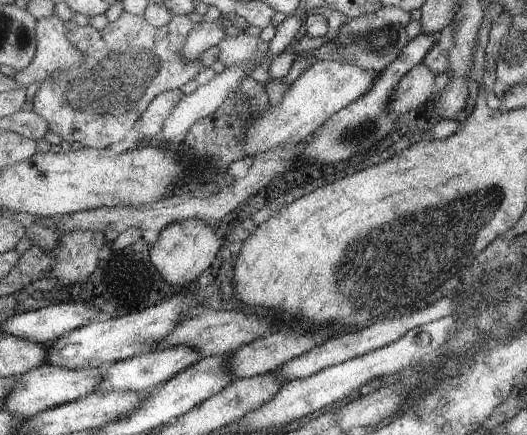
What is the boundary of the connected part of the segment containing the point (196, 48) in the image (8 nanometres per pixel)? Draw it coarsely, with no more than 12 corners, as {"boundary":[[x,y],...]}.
{"boundary":[[220,19],[202,20],[190,33],[183,54],[188,61],[200,59],[209,47],[226,37]]}

